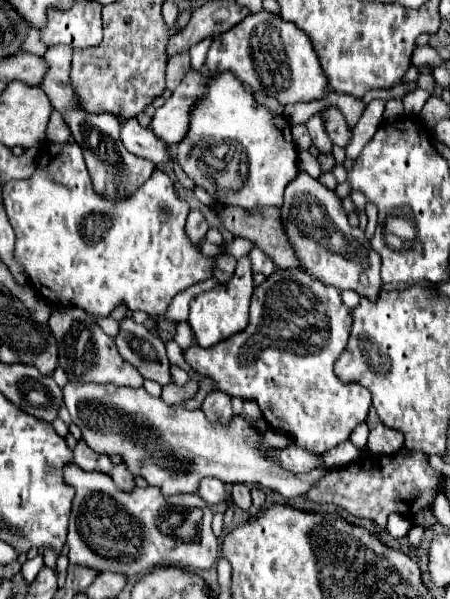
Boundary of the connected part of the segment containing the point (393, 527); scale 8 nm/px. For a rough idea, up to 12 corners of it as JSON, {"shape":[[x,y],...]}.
{"shape":[[400,514],[388,518],[388,534],[404,538],[412,522]]}

